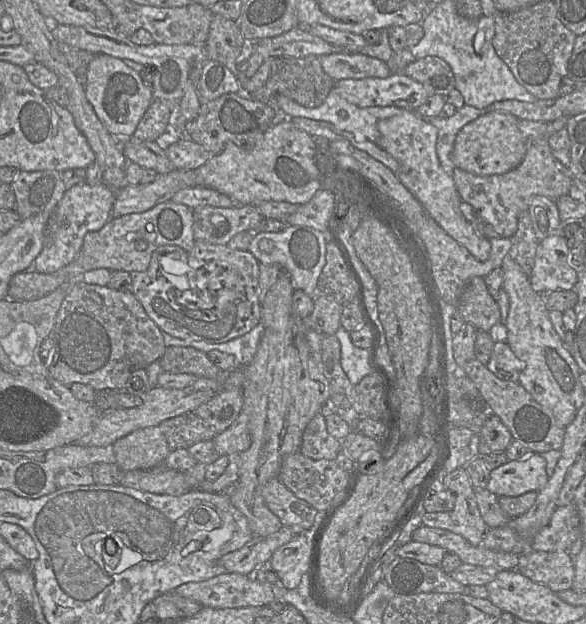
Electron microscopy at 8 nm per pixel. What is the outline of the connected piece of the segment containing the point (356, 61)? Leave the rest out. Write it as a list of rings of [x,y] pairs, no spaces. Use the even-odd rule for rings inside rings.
[[[335,52],[319,56],[319,59],[324,72],[334,81],[363,78],[384,79],[392,74],[385,62],[358,52]]]

